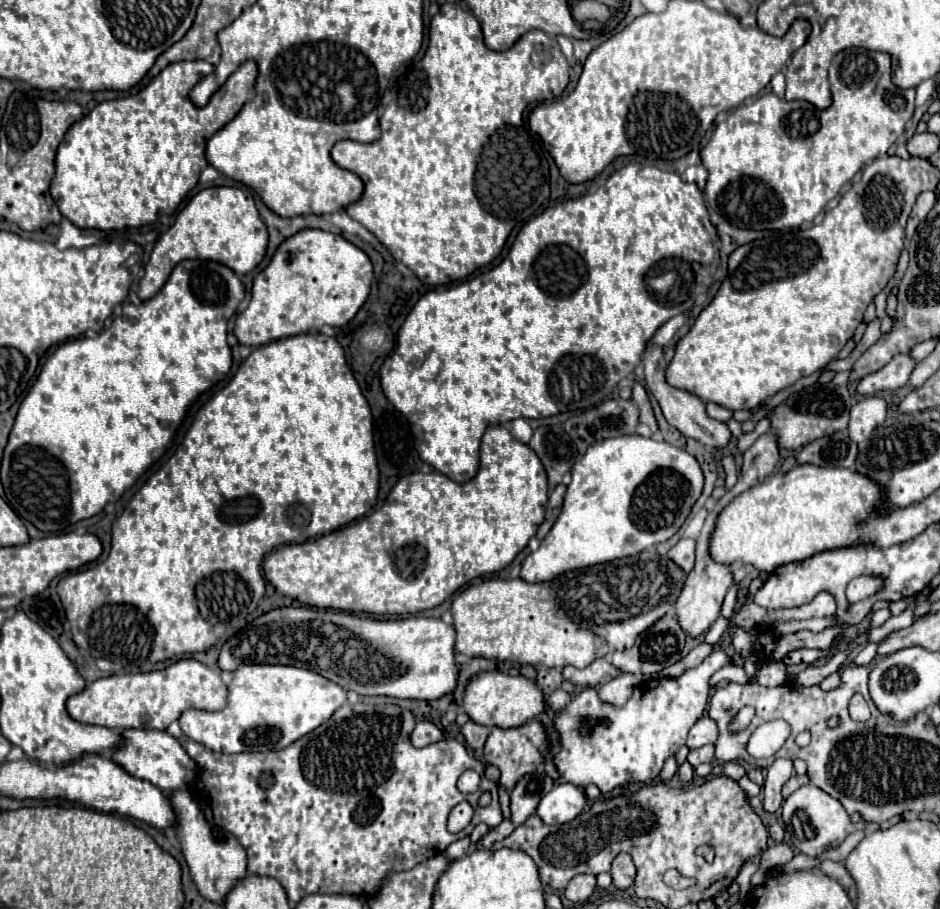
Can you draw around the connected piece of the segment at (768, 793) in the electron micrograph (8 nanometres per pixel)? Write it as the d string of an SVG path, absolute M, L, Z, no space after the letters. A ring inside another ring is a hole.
M775 759L775 763L767 769L767 775L765 775L765 785L763 785L763 807L769 811L769 813L775 813L781 803L783 803L783 797L781 797L781 787L789 781L789 777L793 775L793 761L791 759Z

